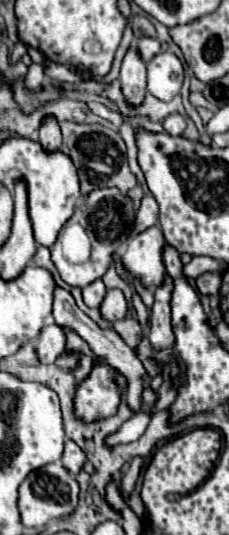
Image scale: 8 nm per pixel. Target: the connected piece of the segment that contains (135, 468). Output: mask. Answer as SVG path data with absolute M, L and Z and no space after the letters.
M136 456L136 458L130 462L130 468L128 468L128 472L124 474L124 478L122 478L122 488L126 490L126 494L130 494L130 492L132 492L132 488L134 488L134 484L136 484L136 480L138 480L138 474L140 474L142 464L144 464L144 460L142 460L140 456Z

